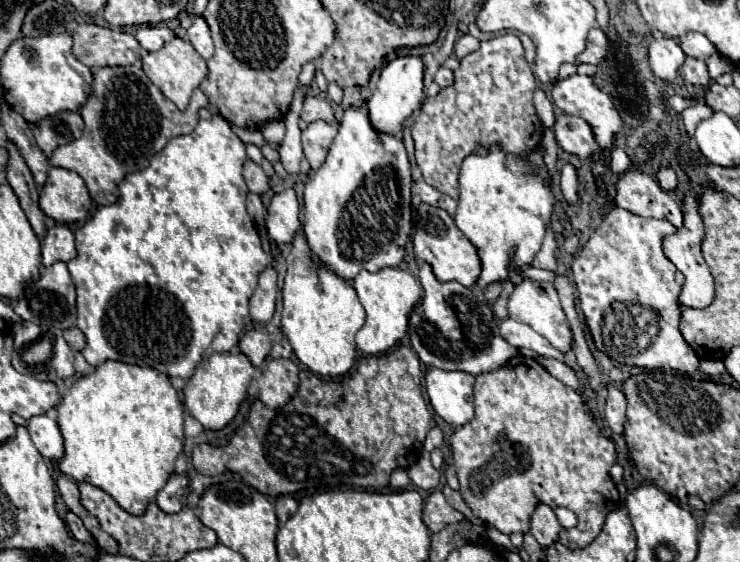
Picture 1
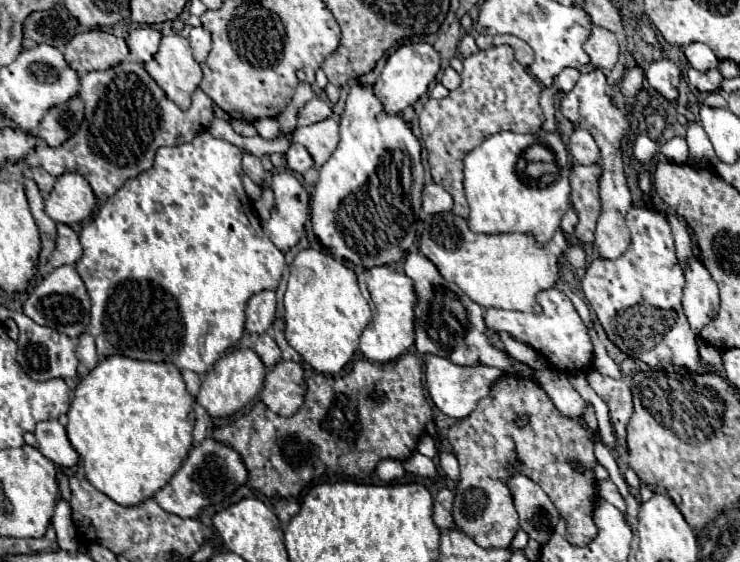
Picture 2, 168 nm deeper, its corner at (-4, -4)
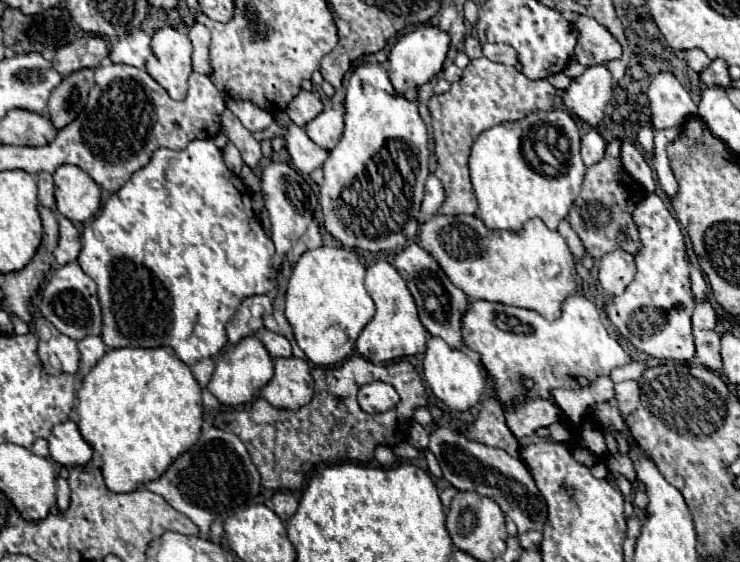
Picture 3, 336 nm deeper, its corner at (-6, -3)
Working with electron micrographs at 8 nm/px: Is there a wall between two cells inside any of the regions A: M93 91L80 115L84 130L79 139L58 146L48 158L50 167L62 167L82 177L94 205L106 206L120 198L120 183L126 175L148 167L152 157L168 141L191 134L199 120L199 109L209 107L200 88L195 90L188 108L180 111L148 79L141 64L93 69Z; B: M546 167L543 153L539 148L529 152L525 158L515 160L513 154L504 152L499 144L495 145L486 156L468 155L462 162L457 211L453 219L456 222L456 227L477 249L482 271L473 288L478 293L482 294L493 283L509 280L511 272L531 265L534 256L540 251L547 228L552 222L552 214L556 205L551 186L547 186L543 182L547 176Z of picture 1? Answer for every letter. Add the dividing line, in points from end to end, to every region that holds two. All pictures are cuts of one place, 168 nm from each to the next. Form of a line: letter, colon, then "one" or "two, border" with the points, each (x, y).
A: one
B: one

